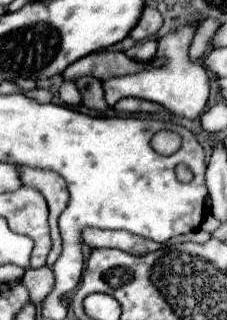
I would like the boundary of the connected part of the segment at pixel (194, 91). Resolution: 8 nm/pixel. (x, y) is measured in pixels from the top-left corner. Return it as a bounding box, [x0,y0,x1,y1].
[102,25,210,119]

